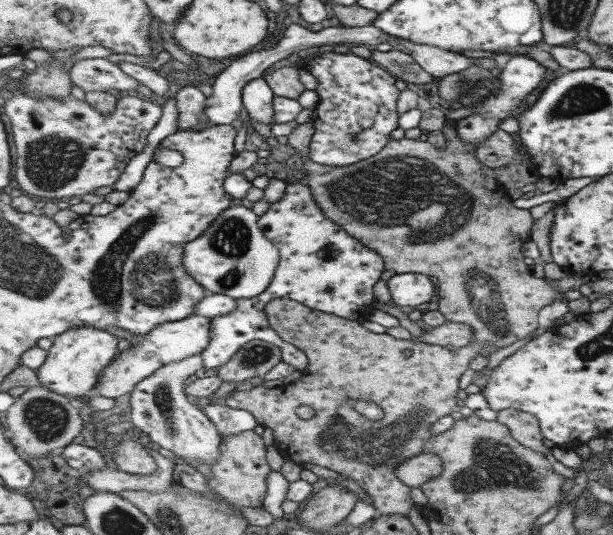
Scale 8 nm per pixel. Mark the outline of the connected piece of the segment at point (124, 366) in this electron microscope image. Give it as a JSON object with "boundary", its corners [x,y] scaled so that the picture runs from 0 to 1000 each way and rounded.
{"boundary":[[[318,587],[292,600],[263,606],[243,619],[243,626],[215,634],[223,645],[210,647],[207,656],[201,656],[181,679],[181,686],[175,686],[168,693],[168,701],[162,708],[165,716],[158,716],[155,729],[148,731],[150,736],[181,742],[181,746],[201,742],[201,738],[220,729],[220,723],[230,712],[241,708],[246,701],[253,701],[256,693],[266,690],[269,682],[302,675],[302,671],[308,671],[315,664],[331,662],[331,656],[341,649],[344,634],[347,634],[346,594]]]}

